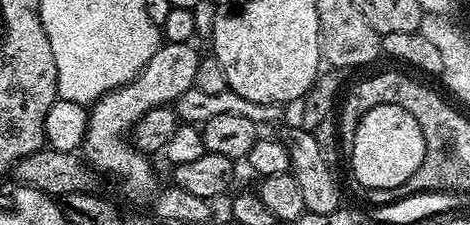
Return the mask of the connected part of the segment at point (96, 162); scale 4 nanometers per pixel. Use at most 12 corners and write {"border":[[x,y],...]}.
{"border":[[159,45],[134,81],[89,107],[81,153],[134,202],[153,195],[140,116],[194,89],[200,51]]}

